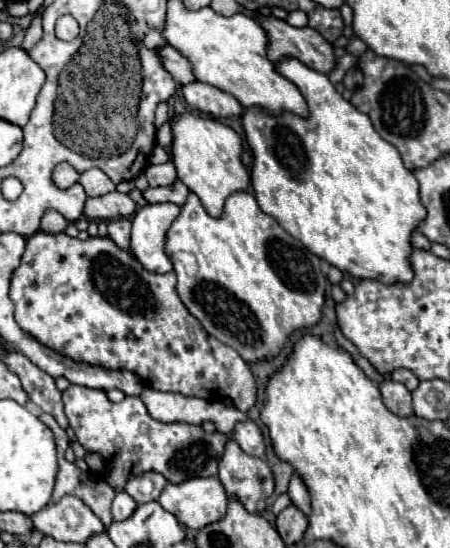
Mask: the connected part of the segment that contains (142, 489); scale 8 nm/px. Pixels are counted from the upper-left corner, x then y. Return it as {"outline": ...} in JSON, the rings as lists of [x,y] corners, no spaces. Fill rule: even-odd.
{"outline":[[[149,471],[149,473],[141,473],[131,477],[125,483],[125,491],[137,501],[137,503],[147,503],[147,501],[155,501],[161,495],[161,489],[165,487],[167,479],[161,473]]]}

